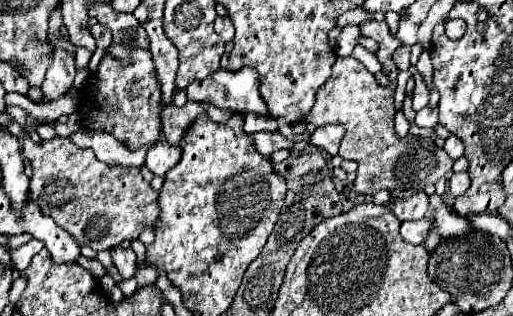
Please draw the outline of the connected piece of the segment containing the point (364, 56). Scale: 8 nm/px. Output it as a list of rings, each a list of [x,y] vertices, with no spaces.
[[[358,45],[356,49],[354,49],[354,53],[352,53],[370,73],[378,73],[380,71],[380,63],[378,63],[378,59],[376,59],[376,55],[374,53],[370,53],[368,49],[364,49],[362,45]]]

